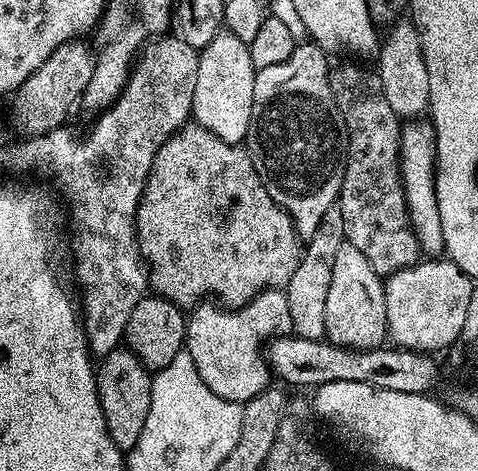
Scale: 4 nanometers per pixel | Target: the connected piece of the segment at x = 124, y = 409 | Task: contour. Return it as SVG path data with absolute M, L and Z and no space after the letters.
M118 346L107 355L100 357L95 368L97 378L97 393L99 406L103 410L103 418L107 422L107 430L120 448L122 453L128 454L139 442L139 434L143 434L143 425L147 422L147 410L151 410L151 386L153 376L150 369L135 358L130 348Z

